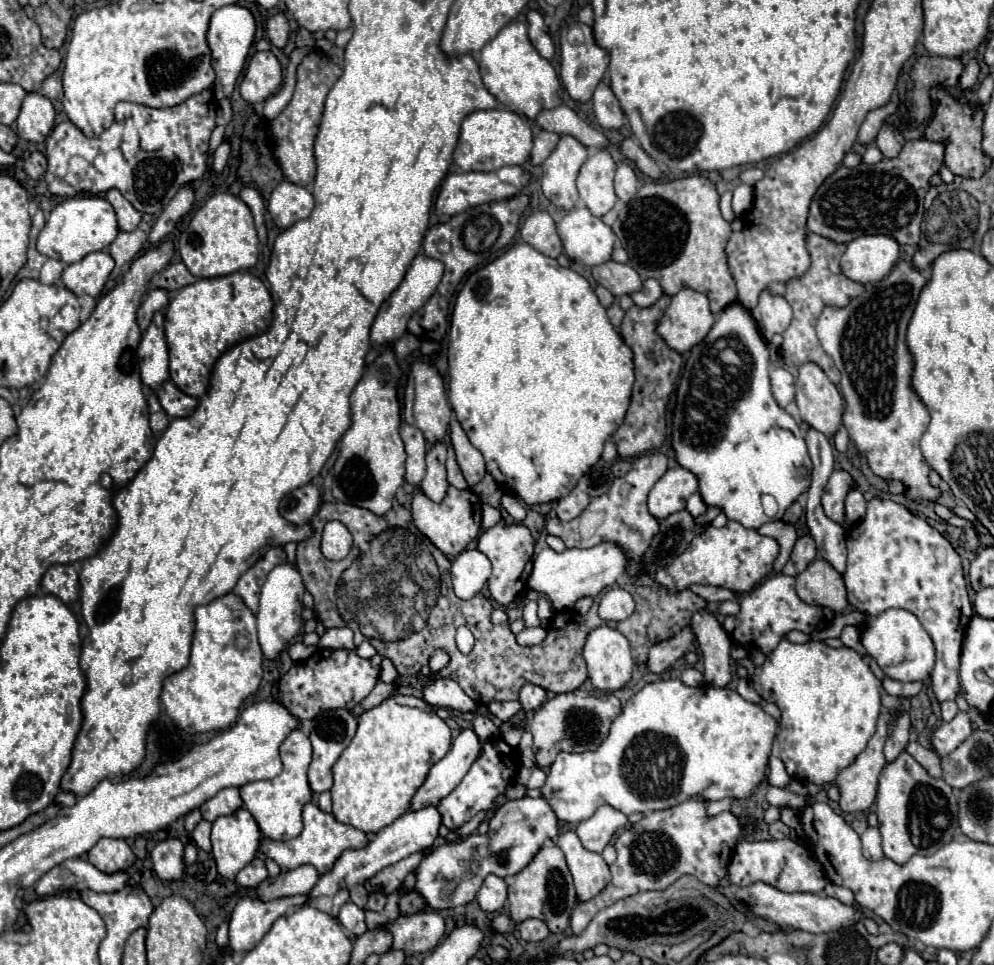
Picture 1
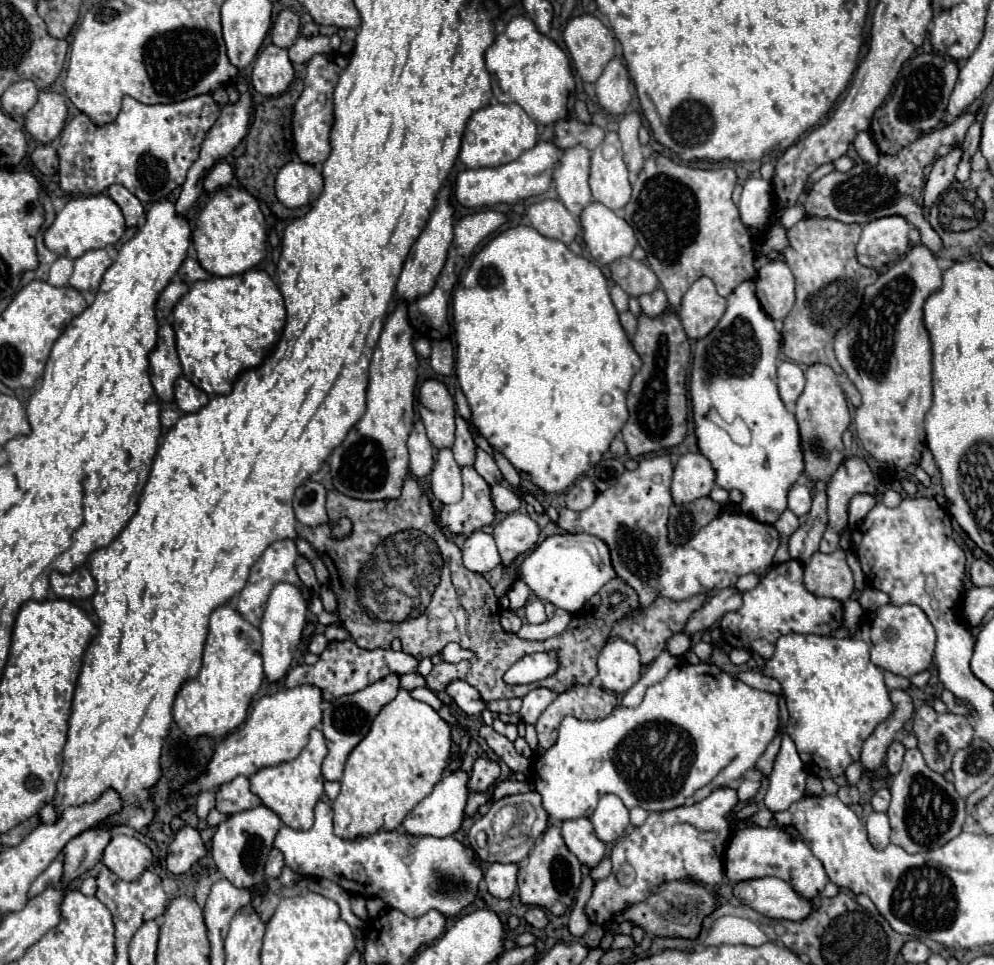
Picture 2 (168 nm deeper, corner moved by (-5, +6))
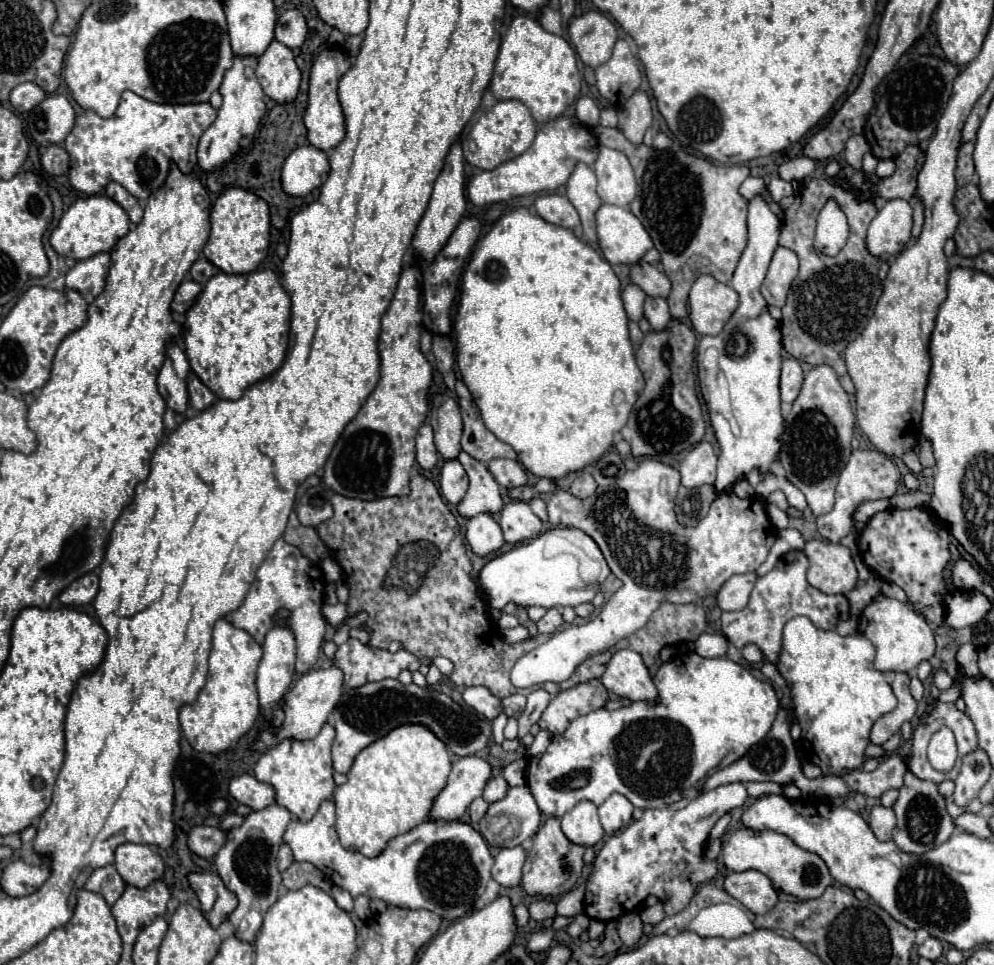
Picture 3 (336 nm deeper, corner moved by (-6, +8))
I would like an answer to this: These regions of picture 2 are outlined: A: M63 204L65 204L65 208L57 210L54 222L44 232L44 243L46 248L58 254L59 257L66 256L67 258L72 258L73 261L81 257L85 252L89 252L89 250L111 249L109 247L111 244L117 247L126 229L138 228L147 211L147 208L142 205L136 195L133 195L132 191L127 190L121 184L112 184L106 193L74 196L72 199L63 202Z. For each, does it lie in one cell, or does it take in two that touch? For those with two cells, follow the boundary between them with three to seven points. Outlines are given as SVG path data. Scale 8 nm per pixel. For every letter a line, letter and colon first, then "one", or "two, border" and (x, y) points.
A: two, border (106, 192), (120, 210), (124, 224), (127, 227)

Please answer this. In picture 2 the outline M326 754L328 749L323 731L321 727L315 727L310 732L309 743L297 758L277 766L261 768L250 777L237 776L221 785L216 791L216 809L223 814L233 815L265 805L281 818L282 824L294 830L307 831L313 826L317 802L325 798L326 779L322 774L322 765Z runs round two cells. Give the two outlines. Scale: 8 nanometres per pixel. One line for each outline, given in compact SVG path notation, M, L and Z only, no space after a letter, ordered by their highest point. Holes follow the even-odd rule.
M315 727L310 732L309 743L297 758L289 762L283 762L277 766L269 766L257 770L249 777L250 790L261 798L262 805L273 810L281 823L286 824L294 830L309 830L314 823L314 808L317 802L325 798L324 782L326 779L322 774L322 765L326 749L325 736L321 727Z
M237 776L216 791L216 809L227 815L238 814L262 805L261 798L250 790L247 776Z

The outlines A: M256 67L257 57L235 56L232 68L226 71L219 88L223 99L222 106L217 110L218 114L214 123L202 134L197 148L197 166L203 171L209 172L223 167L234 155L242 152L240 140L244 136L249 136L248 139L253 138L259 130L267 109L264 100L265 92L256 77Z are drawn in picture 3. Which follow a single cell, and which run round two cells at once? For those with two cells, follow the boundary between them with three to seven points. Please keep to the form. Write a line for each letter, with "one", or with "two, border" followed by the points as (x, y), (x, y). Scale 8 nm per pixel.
A: one

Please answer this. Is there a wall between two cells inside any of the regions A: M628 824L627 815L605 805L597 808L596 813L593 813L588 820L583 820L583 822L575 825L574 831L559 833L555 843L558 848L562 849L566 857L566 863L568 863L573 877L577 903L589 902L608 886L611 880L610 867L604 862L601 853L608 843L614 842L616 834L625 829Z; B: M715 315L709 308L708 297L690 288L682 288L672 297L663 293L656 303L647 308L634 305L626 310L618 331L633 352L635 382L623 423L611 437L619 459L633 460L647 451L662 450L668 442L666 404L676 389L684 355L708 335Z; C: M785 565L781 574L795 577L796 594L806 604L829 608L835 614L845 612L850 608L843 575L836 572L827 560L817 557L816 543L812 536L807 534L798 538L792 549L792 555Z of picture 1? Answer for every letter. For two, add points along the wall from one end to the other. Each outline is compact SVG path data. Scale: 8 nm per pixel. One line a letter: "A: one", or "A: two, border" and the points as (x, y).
A: two, border (574, 830), (577, 838), (585, 847), (590, 851), (600, 854)
B: two, border (671, 297), (657, 320), (654, 330), (672, 349), (683, 356)
C: two, border (816, 556), (806, 567), (795, 577)

